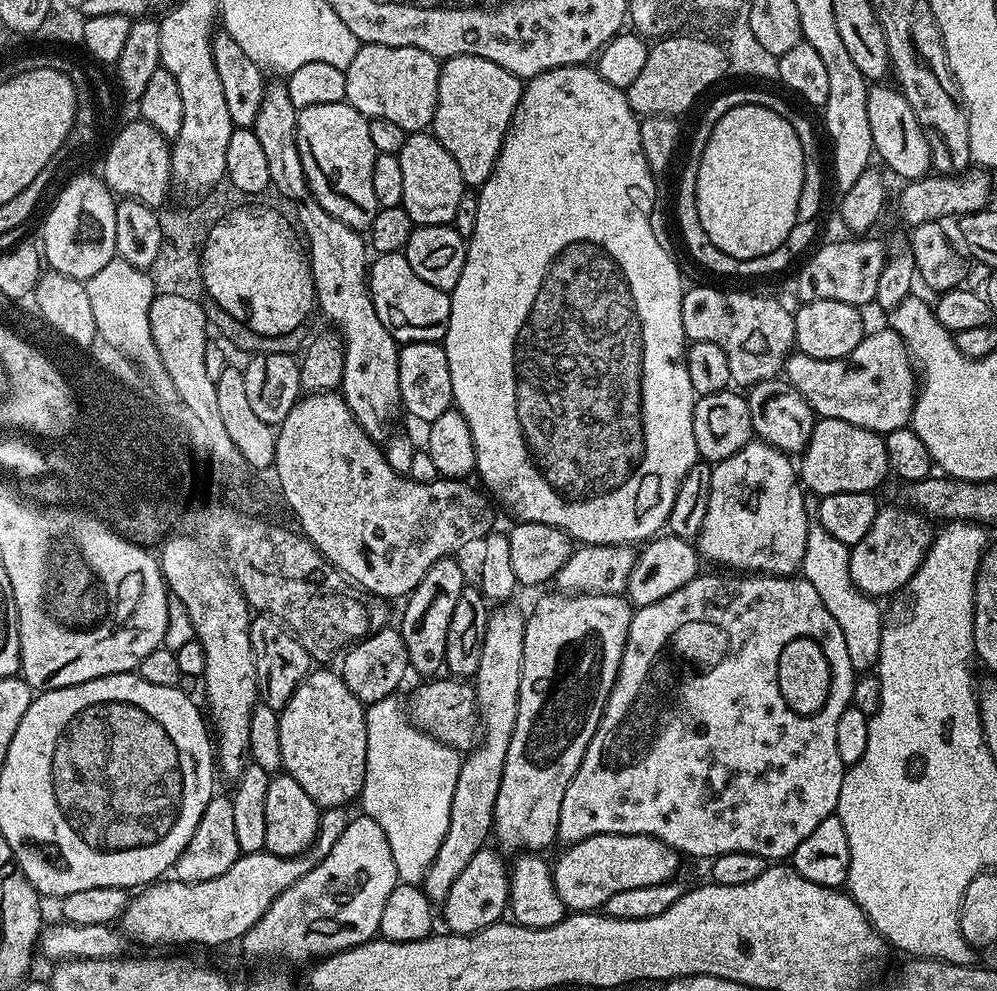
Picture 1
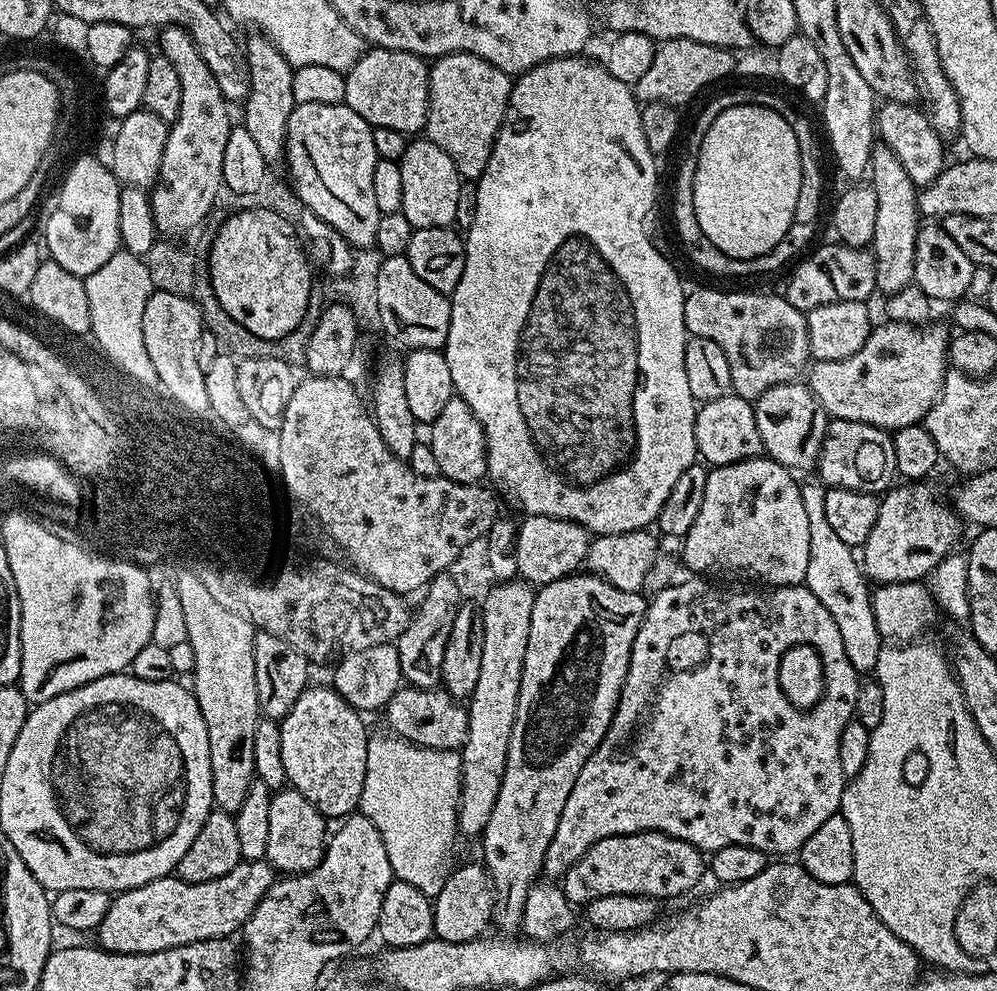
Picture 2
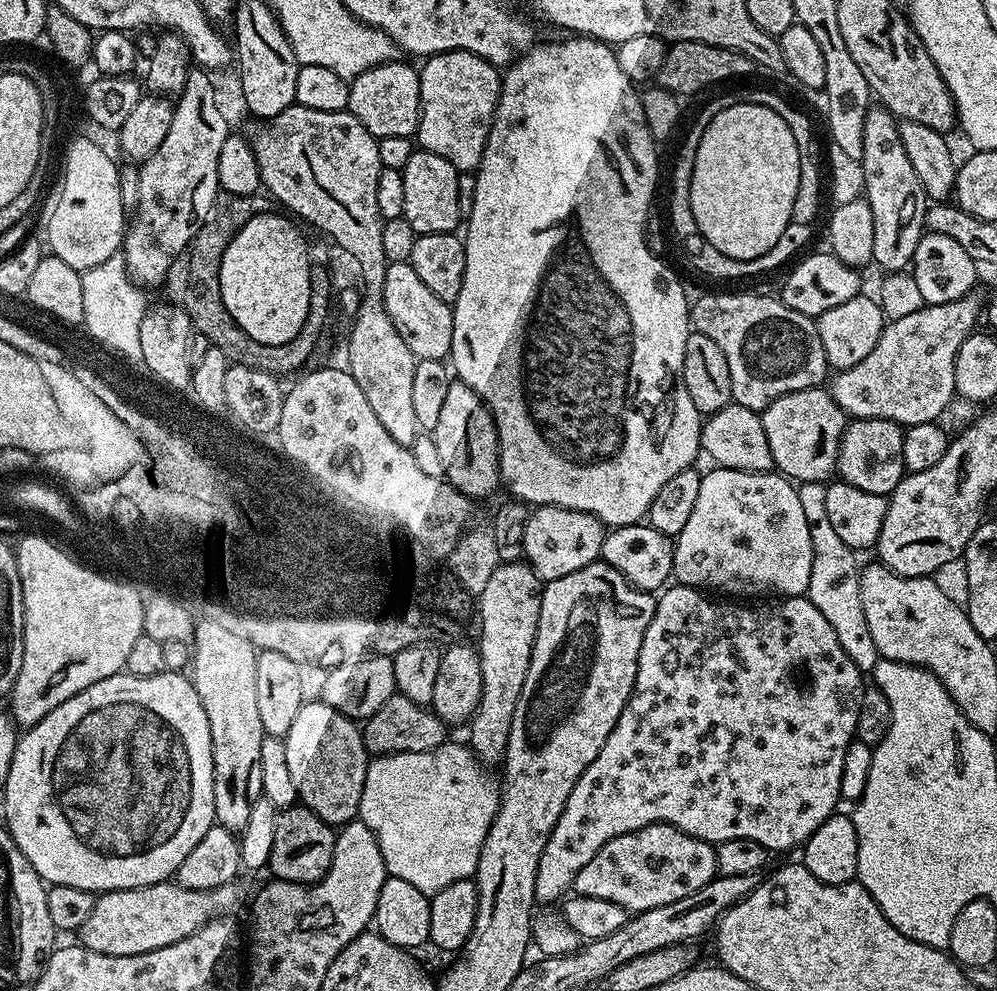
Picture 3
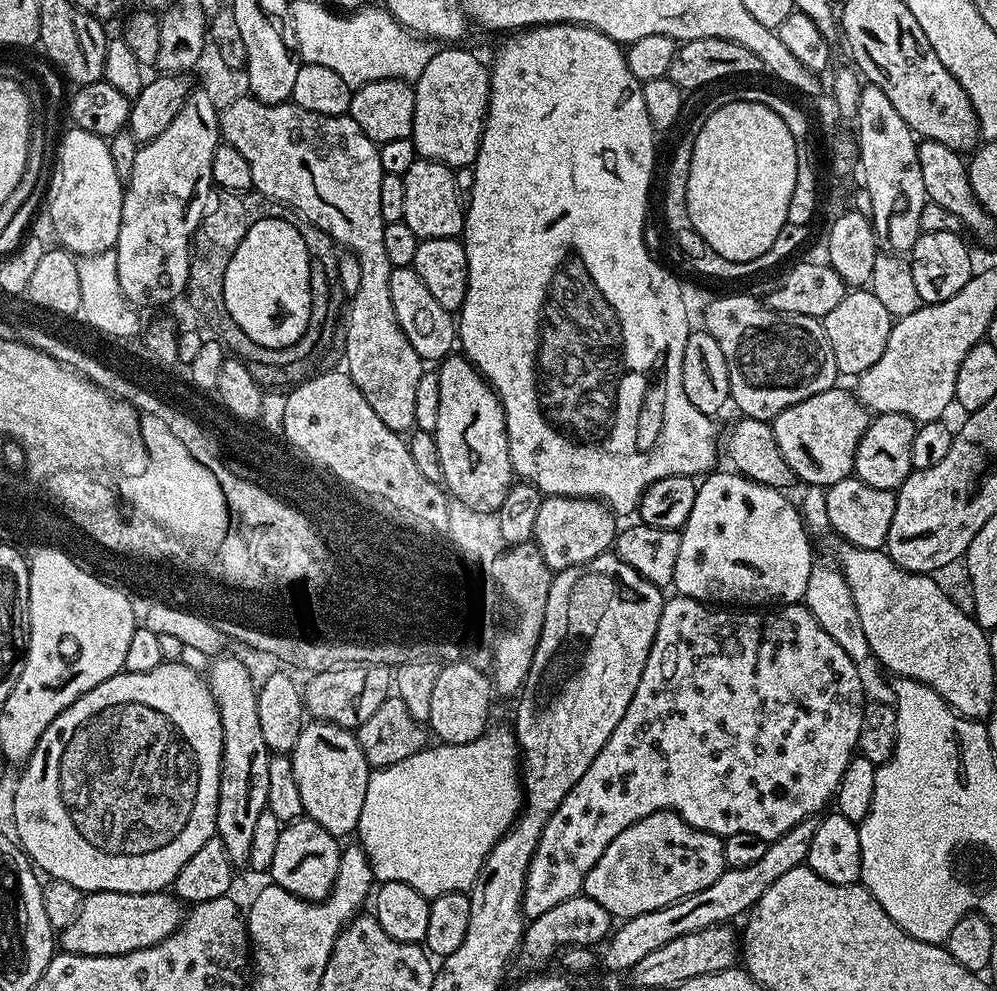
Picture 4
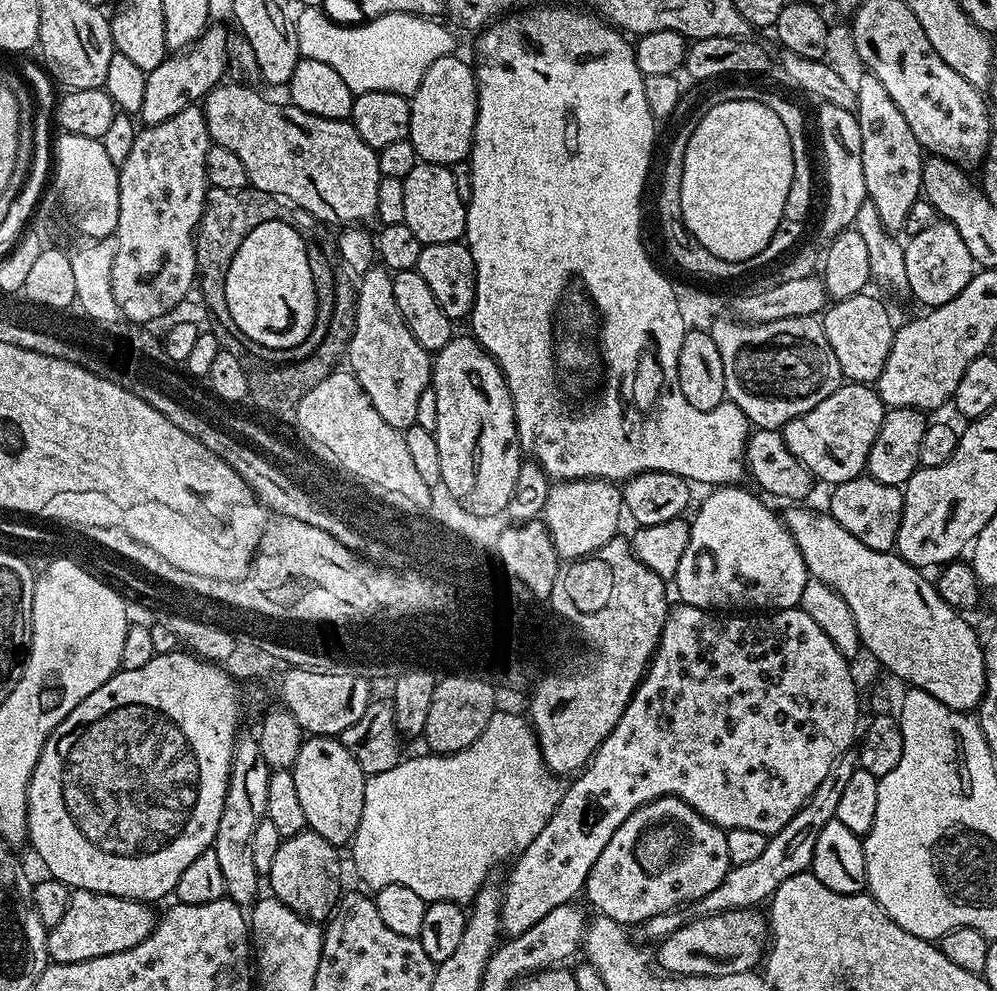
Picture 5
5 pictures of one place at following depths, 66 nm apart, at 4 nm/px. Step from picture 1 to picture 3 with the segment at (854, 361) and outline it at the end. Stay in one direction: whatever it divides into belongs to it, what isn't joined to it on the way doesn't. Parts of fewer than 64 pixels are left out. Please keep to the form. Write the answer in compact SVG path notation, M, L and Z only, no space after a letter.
M965 298L945 304L930 304L905 316L889 319L878 338L878 346L874 346L858 366L837 371L831 377L830 391L834 402L838 402L845 417L857 420L892 420L901 426L939 421L944 407L956 396L954 358L958 358L958 346L962 346L977 327L976 315L979 312L981 315L981 305L979 308L972 298Z

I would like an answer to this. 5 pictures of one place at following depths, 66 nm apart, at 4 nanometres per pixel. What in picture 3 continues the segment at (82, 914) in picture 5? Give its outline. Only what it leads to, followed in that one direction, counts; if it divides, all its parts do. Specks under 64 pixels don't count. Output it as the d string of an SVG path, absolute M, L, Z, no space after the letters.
M175 882L123 888L97 895L90 918L82 922L79 943L98 954L129 956L146 954L162 946L182 942L194 930L206 926L214 917L232 914L240 904L240 892L235 883L218 886L214 890L186 890Z

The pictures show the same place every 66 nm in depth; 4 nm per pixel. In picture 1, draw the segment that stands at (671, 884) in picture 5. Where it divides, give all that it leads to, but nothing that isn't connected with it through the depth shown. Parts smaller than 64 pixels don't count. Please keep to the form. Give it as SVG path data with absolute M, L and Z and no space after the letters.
M603 832L580 840L577 844L569 844L565 852L551 865L554 886L562 902L572 912L595 912L603 909L604 903L622 890L635 890L638 886L658 886L667 880L677 879L680 868L681 853L653 836L619 836Z

